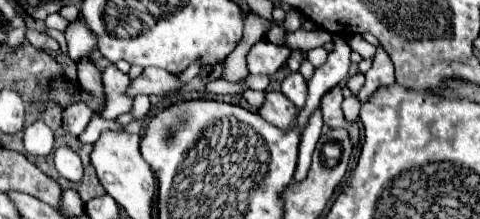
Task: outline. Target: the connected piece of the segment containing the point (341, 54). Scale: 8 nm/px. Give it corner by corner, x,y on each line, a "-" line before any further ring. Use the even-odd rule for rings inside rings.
332,35
332,43
334,43
334,49
328,53
328,61
322,67
314,69
314,75
308,79
308,99
306,99
306,105
302,107
302,129
306,127
314,109
318,107
322,95
348,77
348,71
352,65
350,61
352,49
342,35

